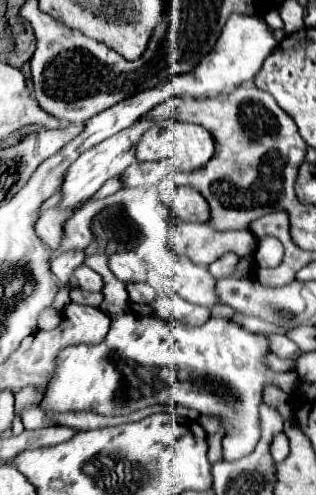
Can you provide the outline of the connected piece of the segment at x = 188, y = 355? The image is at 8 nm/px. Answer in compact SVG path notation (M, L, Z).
M122 311L118 315L112 317L112 325L106 335L106 339L98 345L72 345L72 347L66 347L60 351L58 355L58 369L56 369L56 375L52 377L50 385L48 385L48 391L44 395L44 401L42 401L42 407L46 411L96 411L96 413L102 413L102 415L128 415L130 411L136 411L136 409L142 409L142 407L150 407L150 405L158 405L158 403L178 403L182 407L188 407L188 409L196 409L200 415L208 415L208 417L216 417L220 421L220 427L226 431L226 435L222 437L222 447L224 447L224 459L226 461L234 461L234 459L240 459L248 453L254 451L258 439L260 439L260 413L258 413L258 407L262 403L262 393L264 393L264 387L268 385L274 385L286 393L294 393L296 387L300 385L300 377L296 375L296 369L292 371L284 371L284 373L276 373L268 367L266 363L266 357L270 355L270 343L264 335L260 333L250 333L246 331L244 327L240 327L238 323L234 323L232 319L226 319L226 317L210 317L202 327L190 327L190 325L184 325L184 323L178 323L178 321L164 321L160 317L140 317L132 311Z

